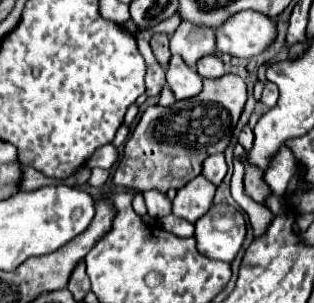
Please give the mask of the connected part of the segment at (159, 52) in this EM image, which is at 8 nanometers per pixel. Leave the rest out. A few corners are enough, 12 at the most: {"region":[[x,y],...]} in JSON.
{"region":[[158,33],[150,39],[156,61],[166,67],[170,61],[168,35]]}

